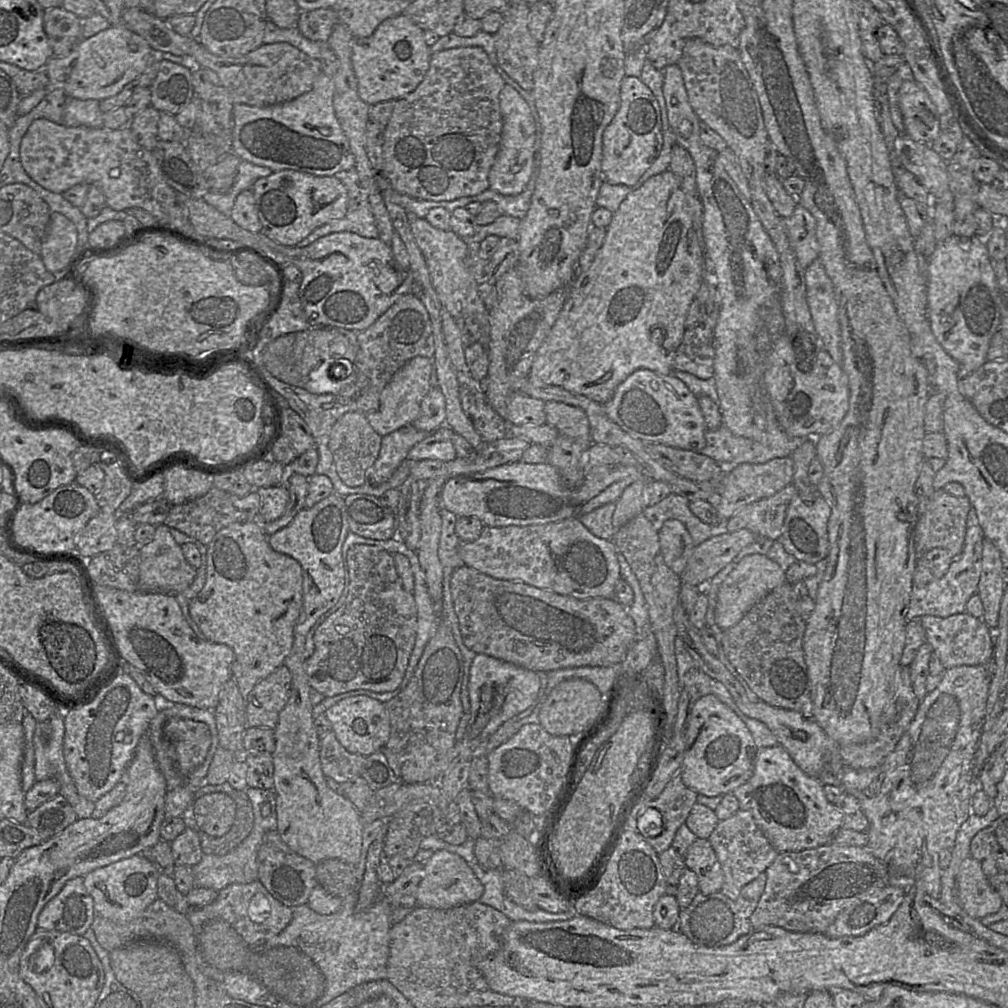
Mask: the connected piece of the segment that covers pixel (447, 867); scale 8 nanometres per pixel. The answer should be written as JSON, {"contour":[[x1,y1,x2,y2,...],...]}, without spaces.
{"contour":[[445,849,434,852,425,862,424,871,424,877,417,890,417,906,435,909,454,908,477,901,484,892,483,884,467,862,458,854]]}

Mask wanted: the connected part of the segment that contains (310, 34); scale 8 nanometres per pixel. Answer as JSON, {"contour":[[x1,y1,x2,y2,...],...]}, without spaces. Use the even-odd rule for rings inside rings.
{"contour":[[320,8,307,12,300,12,296,27,309,40,327,42,338,23,334,8]]}

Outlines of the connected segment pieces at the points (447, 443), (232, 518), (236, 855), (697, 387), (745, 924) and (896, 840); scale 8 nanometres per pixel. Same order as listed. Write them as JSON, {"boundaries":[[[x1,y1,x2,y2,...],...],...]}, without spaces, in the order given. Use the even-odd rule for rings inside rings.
{"boundaries":[[[442,425,418,442,408,453,411,461,423,459,449,462,456,458,456,448,453,443,454,431,447,425]],[[212,487,204,496,173,505,164,524,208,546,217,532,248,517,234,507,230,494]],[[246,788,254,814,253,827,249,835,234,849,225,855,204,854,202,859,192,866,194,876,194,884,196,888,212,888,219,891,233,883,251,883,257,880,258,877,258,852,263,842,263,837,268,830,277,830,277,813,276,806,272,807,272,814,263,817,261,808,264,802,267,801,267,790,259,788]],[[673,370,672,375,680,379,698,397,707,430,718,429,722,425,722,415,718,405,718,395,714,376,703,380,685,371]],[[765,872,759,874,741,889,736,899,731,899,721,891,710,895,698,892,689,906,681,909,677,930,699,946,720,947,732,944,752,929,750,918,764,892,766,880]],[[986,665,945,669,941,682,920,701,913,721,894,750,875,768,856,770,845,765,839,749,832,755,829,770,839,780,844,792,859,800,868,820,865,847,886,865,889,885,907,889,922,880,927,895,937,899,940,896,943,872,939,865,940,852,953,848,961,825,972,813,972,796,977,788,974,756,983,732,991,680,992,675]]]}

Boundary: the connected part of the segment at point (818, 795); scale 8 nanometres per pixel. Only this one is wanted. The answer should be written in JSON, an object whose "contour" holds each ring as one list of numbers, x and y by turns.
{"contour":[[779,744,756,748,754,769,748,782,752,786,748,809,778,853,826,845,842,828,843,813,826,799,824,785,818,778,805,774]]}

